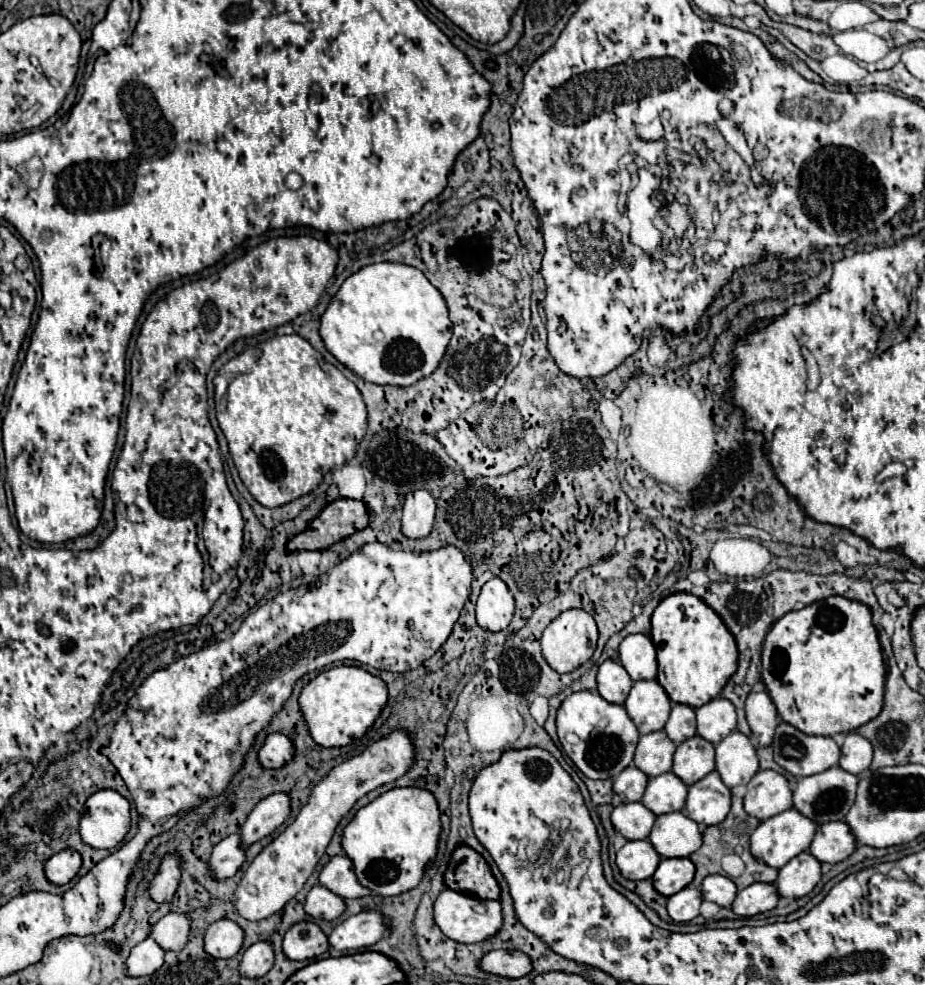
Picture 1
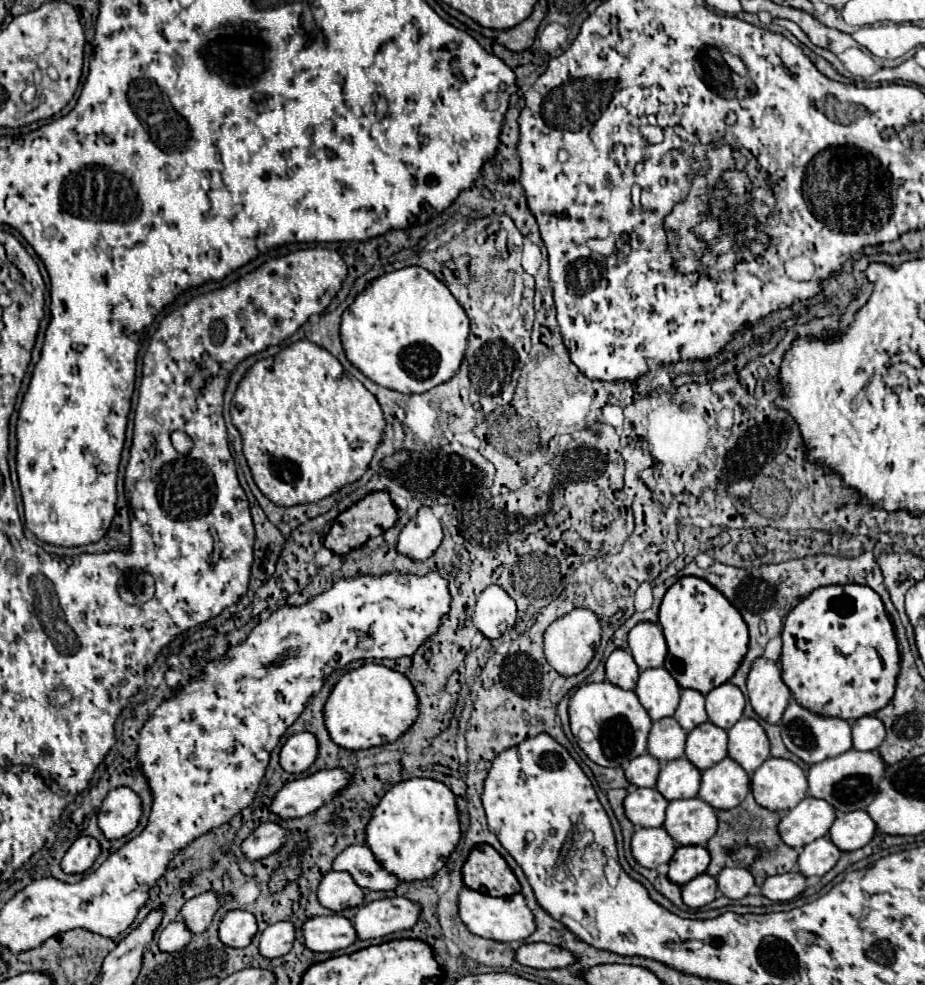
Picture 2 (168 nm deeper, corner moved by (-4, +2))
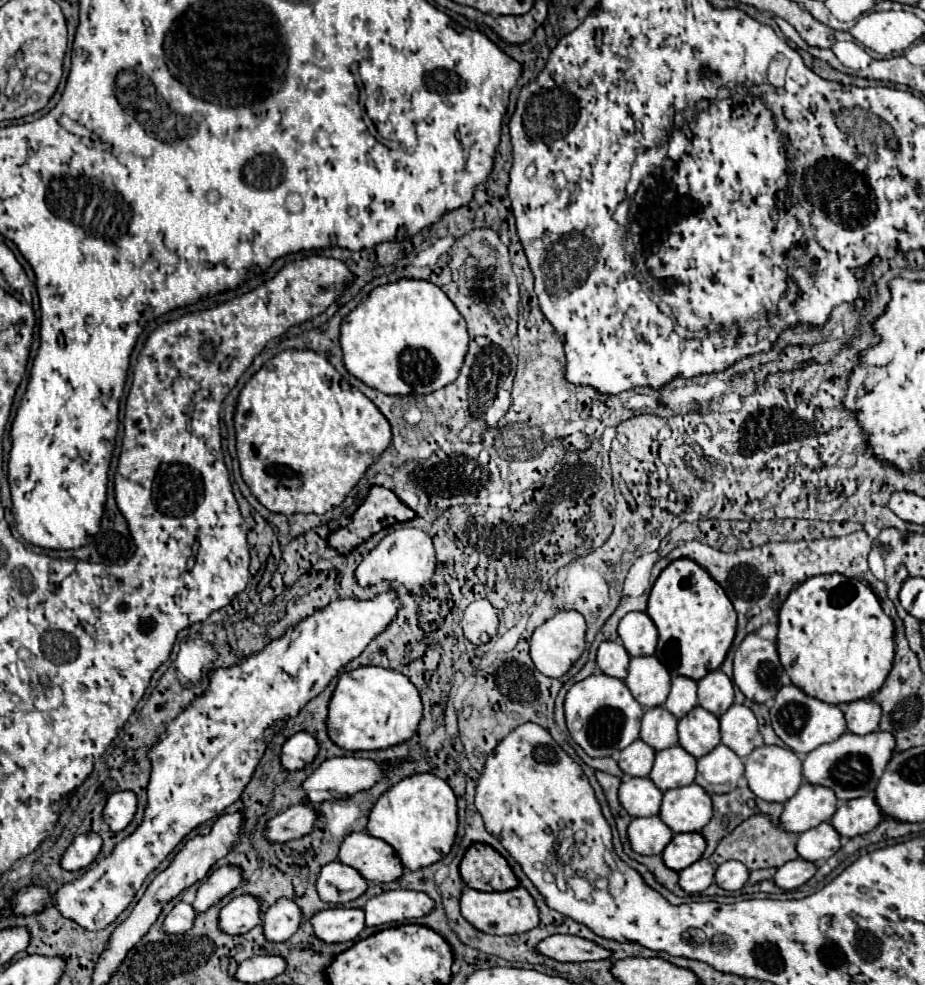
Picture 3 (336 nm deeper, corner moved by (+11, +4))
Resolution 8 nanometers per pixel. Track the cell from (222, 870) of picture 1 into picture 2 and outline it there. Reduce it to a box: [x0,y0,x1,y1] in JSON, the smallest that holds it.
[241,822,285,862]

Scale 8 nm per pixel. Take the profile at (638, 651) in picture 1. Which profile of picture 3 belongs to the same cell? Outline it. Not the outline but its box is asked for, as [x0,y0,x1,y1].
[618,612,658,656]

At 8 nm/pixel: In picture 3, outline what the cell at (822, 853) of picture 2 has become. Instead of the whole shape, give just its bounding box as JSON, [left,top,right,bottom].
[796,822,840,862]

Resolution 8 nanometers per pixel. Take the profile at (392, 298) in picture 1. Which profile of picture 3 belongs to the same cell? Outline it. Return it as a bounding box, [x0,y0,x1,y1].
[340,280,468,396]

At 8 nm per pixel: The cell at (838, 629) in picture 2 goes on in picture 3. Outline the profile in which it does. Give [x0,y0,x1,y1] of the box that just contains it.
[778,574,894,704]

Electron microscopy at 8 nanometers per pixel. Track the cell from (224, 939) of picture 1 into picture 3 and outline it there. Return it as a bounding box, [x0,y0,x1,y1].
[220,894,262,934]

